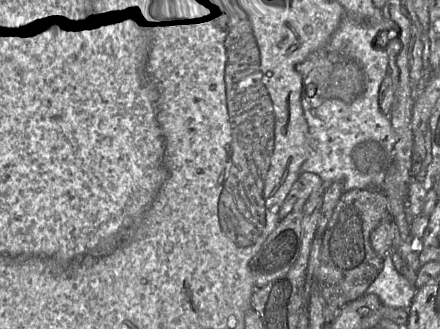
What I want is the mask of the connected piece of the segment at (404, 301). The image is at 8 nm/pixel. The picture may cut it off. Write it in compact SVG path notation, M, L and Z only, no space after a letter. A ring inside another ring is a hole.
M391 254L384 258L384 266L378 277L369 286L366 294L375 294L388 307L407 309L418 290L394 267Z

